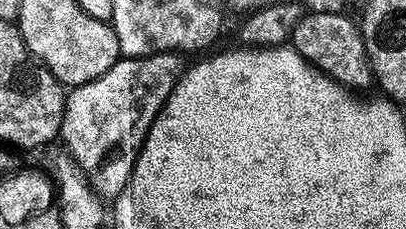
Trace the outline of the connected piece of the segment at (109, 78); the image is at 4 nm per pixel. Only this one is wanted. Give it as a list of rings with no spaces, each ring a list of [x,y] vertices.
[[[178,52],[121,58],[94,82],[75,85],[67,93],[59,139],[101,197],[119,196],[131,178],[154,118],[184,77],[184,60]]]

